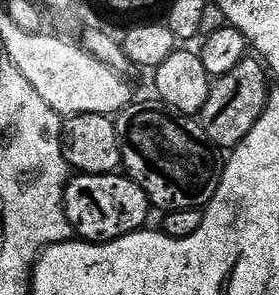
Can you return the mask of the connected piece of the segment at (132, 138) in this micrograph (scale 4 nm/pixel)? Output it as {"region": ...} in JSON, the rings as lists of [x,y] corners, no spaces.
{"region":[[[154,100],[126,105],[114,118],[117,131],[117,143],[123,160],[121,169],[126,176],[145,191],[156,210],[163,209],[167,213],[182,209],[203,209],[213,199],[219,186],[221,176],[221,161],[218,161],[217,150],[206,137],[198,120],[190,117],[180,117],[155,109]]]}

